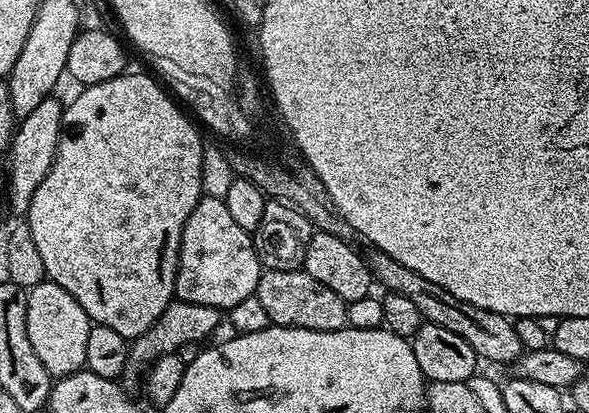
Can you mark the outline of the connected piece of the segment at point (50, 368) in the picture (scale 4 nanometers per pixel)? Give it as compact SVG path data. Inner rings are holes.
M49 279L32 287L26 294L26 314L28 340L51 378L67 377L85 366L88 331L92 322L84 307L80 307L64 287Z

